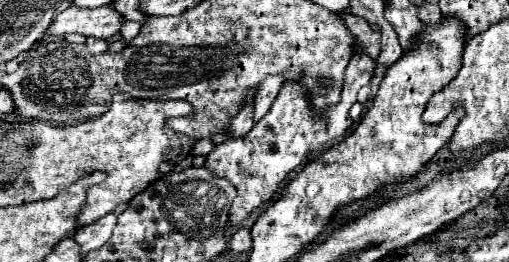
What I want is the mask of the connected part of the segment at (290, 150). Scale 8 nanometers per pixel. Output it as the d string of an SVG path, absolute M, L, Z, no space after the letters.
M361 51L355 53L345 69L341 101L337 105L333 105L331 109L327 109L321 115L321 119L311 117L309 103L305 99L305 89L299 83L285 81L285 85L279 91L277 99L273 101L269 113L243 139L229 139L229 141L217 145L207 155L207 159L205 159L207 171L211 171L213 175L219 175L223 179L229 179L237 189L237 197L231 203L231 211L229 211L229 221L233 225L243 223L253 213L253 209L261 207L263 203L269 203L273 199L273 195L279 191L281 183L287 181L289 173L295 167L305 165L311 157L315 157L315 151L321 153L329 145L333 145L349 135L351 125L353 125L353 121L349 117L349 109L357 101L359 89L369 83L373 71L375 71L373 59Z

